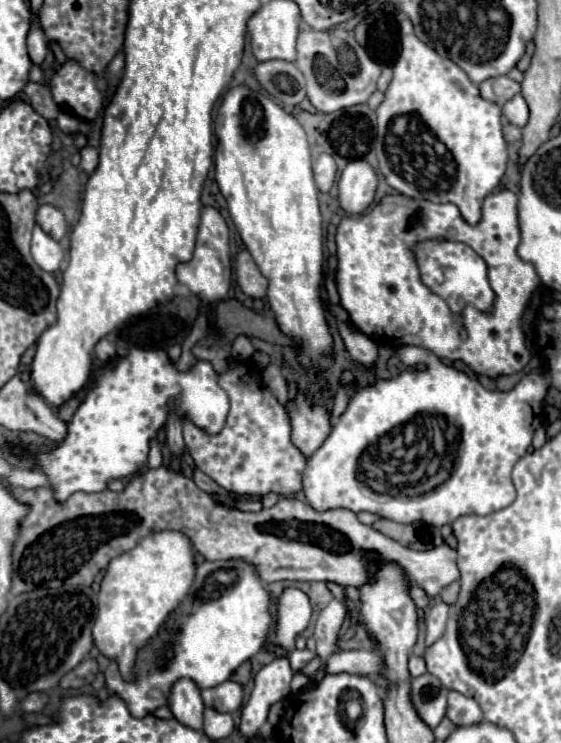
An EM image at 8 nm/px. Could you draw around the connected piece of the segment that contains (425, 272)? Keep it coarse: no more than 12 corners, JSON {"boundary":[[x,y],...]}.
{"boundary":[[469,245],[415,249],[423,283],[453,311],[491,309],[487,265]]}

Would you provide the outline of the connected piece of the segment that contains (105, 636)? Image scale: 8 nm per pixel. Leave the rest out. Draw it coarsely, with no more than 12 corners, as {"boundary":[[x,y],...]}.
{"boundary":[[157,531],[101,581],[93,643],[133,681],[137,653],[195,581],[195,549]]}

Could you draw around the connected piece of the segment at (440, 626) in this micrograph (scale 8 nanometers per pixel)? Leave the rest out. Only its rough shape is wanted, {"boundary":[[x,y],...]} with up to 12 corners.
{"boundary":[[435,603],[425,613],[425,643],[443,635],[447,603]]}

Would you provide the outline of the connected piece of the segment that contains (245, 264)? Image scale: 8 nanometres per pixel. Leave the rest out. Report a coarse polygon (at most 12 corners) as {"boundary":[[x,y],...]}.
{"boundary":[[249,251],[235,261],[237,283],[249,297],[267,297],[267,279]]}

